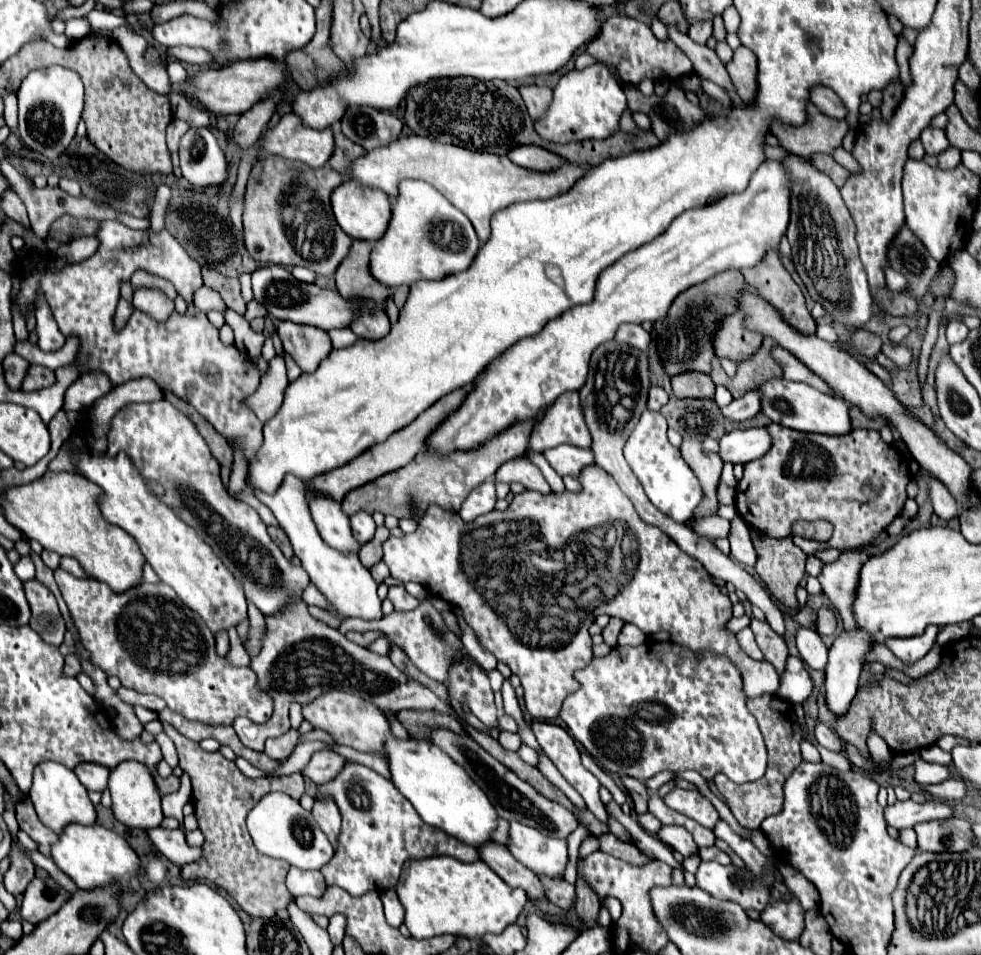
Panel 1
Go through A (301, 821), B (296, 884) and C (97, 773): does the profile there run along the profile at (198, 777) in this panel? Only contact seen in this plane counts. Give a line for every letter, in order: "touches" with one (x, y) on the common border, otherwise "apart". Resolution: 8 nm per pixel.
A: touches (251, 835)
B: touches (285, 884)
C: apart

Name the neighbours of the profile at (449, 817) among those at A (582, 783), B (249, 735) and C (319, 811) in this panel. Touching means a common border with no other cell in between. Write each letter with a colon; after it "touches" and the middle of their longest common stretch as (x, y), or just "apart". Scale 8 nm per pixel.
A: apart
B: touches (347, 692)
C: apart

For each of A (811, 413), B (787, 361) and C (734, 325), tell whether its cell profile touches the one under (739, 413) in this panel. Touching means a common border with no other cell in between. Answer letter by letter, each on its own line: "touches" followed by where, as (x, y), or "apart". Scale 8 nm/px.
A: touches (758, 399)
B: apart
C: apart

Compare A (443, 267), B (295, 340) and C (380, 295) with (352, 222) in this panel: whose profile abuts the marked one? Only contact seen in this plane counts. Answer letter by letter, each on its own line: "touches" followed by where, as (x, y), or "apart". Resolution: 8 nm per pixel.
A: touches (387, 223)
B: apart
C: touches (363, 240)

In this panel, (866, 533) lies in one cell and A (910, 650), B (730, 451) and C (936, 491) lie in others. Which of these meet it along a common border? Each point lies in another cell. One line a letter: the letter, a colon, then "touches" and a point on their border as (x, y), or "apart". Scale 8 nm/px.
A: apart
B: touches (766, 452)
C: apart

